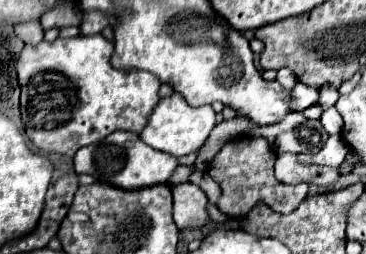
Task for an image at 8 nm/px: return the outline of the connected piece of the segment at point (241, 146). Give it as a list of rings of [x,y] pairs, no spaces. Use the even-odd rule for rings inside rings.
[[[242,136],[242,138],[228,142],[228,146],[224,146],[224,150],[220,150],[220,154],[216,154],[214,162],[208,168],[208,174],[222,188],[218,208],[232,218],[242,218],[258,202],[264,202],[266,206],[274,208],[274,212],[280,212],[280,214],[290,214],[292,210],[296,210],[296,206],[308,194],[310,184],[300,182],[298,186],[282,186],[274,178],[274,158],[276,158],[276,152],[264,138]]]

